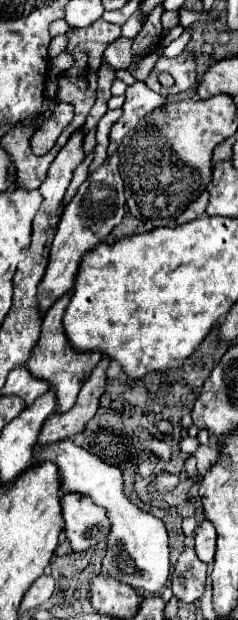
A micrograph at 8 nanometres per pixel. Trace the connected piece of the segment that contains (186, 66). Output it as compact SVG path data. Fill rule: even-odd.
M158 44L156 46L156 54L160 56L158 62L154 64L152 72L148 74L148 78L144 80L146 86L150 90L154 90L156 94L164 94L164 96L170 96L170 94L178 94L178 92L186 92L190 90L198 80L196 80L196 62L194 62L194 56L192 52L182 52L178 58L166 58L164 52L162 52L162 46ZM160 72L168 72L174 76L176 84L172 88L164 88L160 86L158 82L158 74Z

